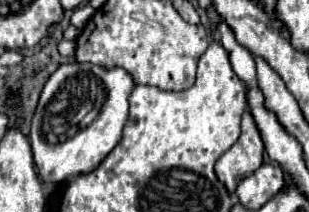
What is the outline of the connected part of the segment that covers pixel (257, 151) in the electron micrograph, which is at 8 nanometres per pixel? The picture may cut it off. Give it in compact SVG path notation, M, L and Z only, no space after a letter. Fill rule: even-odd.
M250 111L242 115L242 133L238 141L216 161L216 175L224 183L226 191L232 195L246 175L252 175L262 165L264 143L256 129L256 123Z

